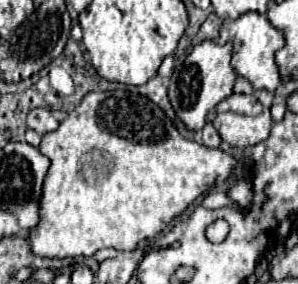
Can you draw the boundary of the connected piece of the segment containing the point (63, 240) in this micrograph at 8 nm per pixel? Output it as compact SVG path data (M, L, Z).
M112 90L112 92L88 92L82 102L60 122L60 126L54 132L48 132L42 136L40 152L50 158L50 168L44 178L42 196L40 196L40 222L36 228L28 232L28 246L30 252L44 258L86 258L92 256L96 250L102 248L116 248L120 252L132 252L142 240L154 238L158 232L164 230L164 226L178 214L182 214L198 196L208 192L216 182L224 182L230 176L230 170L234 166L234 158L220 148L206 148L204 144L198 144L194 140L184 140L174 124L166 118L166 114L150 102L146 96L124 92L124 90Z

